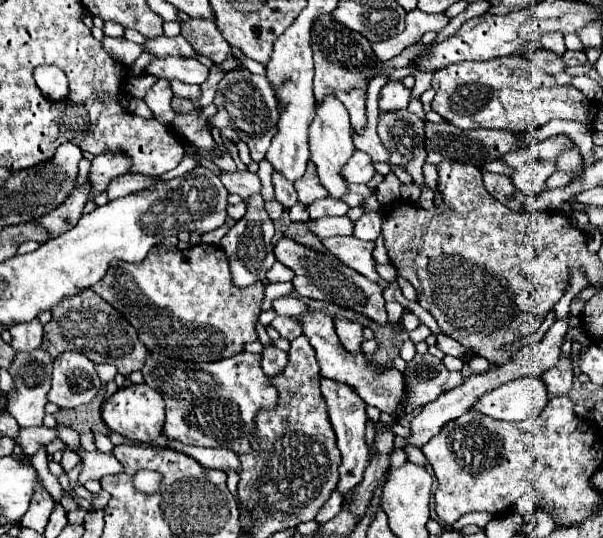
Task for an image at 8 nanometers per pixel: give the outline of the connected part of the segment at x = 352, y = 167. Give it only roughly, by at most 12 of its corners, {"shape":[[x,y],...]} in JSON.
{"shape":[[354,151],[342,169],[348,183],[368,183],[374,165],[362,151]]}

